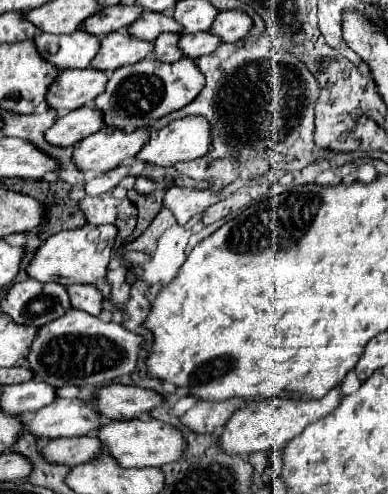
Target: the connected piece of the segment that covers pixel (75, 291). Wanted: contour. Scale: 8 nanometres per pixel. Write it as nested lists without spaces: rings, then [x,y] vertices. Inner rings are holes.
[[[70,285],[66,287],[68,289],[68,295],[70,295],[70,301],[72,301],[72,307],[78,307],[78,309],[84,309],[86,313],[92,313],[92,315],[100,315],[102,313],[102,293],[98,287],[94,285]]]

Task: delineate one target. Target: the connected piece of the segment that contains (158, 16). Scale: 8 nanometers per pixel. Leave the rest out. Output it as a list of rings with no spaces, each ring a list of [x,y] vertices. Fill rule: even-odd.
[[[144,11],[140,15],[140,19],[136,19],[130,27],[128,33],[138,37],[138,39],[146,39],[146,41],[154,41],[160,33],[180,33],[182,25],[176,25],[176,19],[164,15],[164,13],[156,13],[156,11]]]

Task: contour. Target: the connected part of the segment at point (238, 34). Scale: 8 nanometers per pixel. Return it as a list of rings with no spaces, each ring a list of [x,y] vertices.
[[[226,9],[226,11],[220,11],[216,21],[212,23],[212,33],[222,37],[222,41],[226,43],[234,43],[234,41],[240,41],[248,35],[248,31],[252,29],[252,19],[246,11],[242,9]]]

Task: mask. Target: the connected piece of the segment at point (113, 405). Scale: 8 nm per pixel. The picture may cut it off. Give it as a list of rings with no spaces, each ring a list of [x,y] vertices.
[[[108,385],[98,391],[100,413],[108,419],[136,419],[140,413],[150,413],[164,403],[164,397],[152,389]]]

